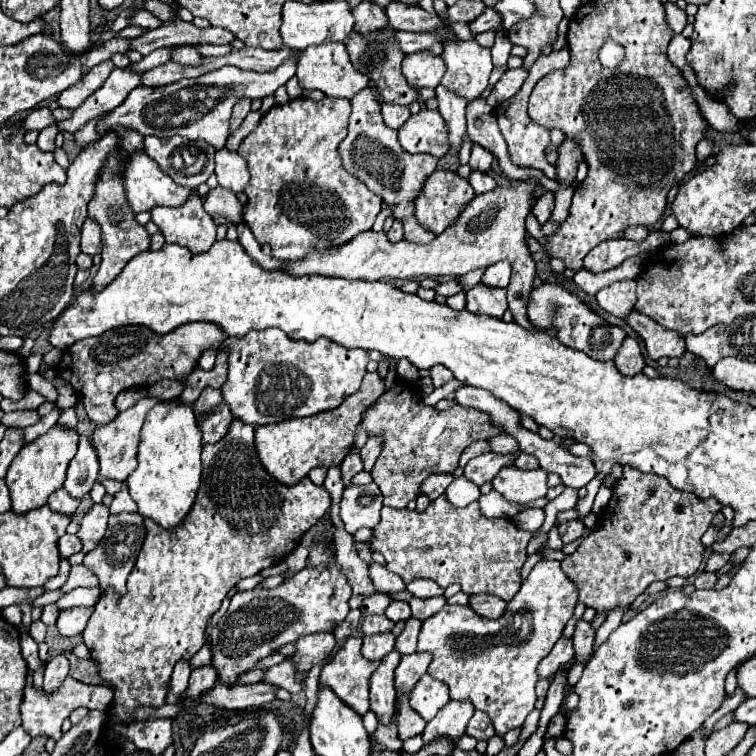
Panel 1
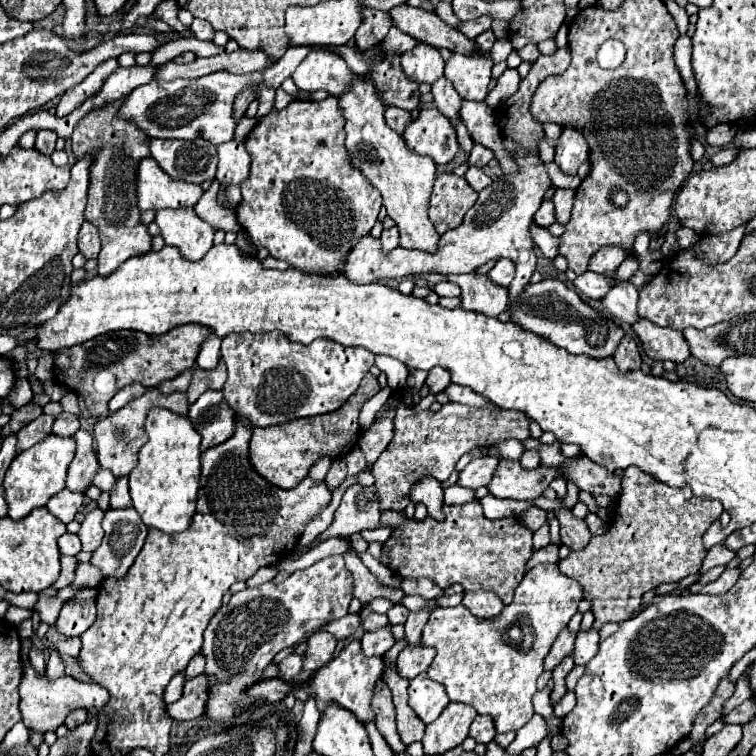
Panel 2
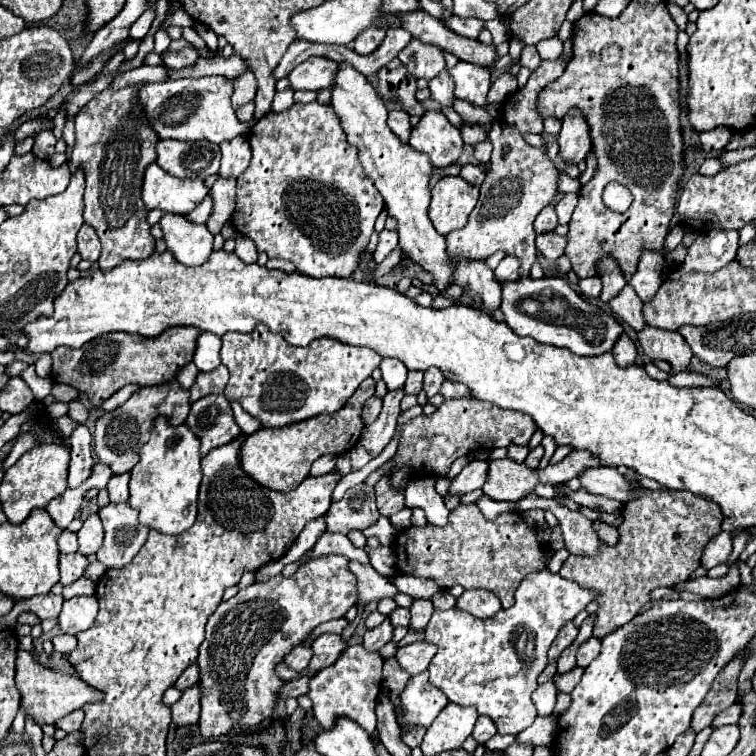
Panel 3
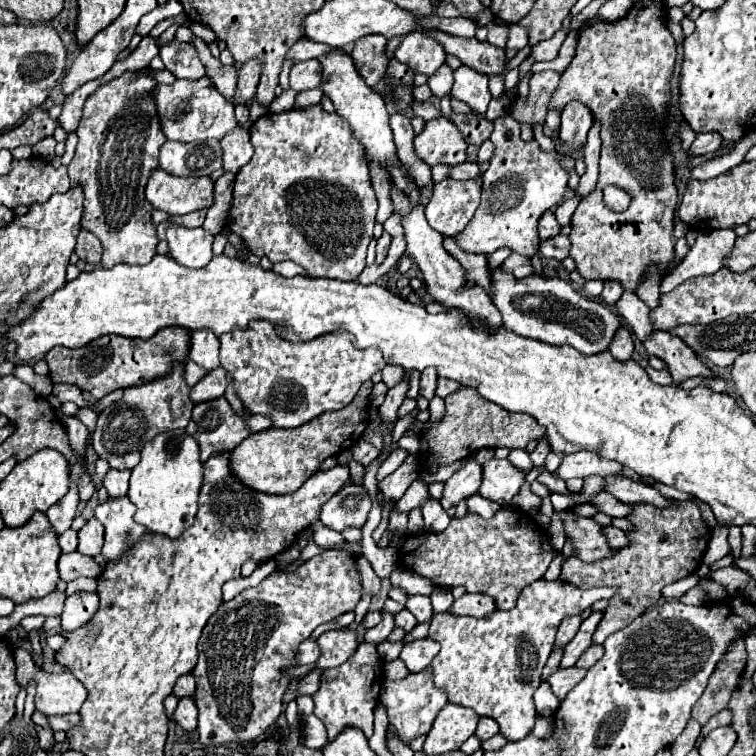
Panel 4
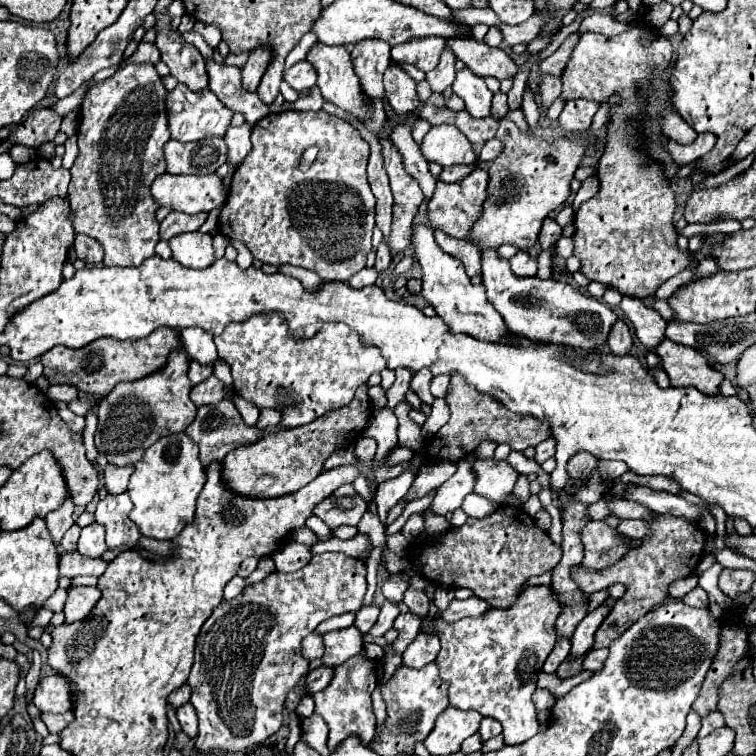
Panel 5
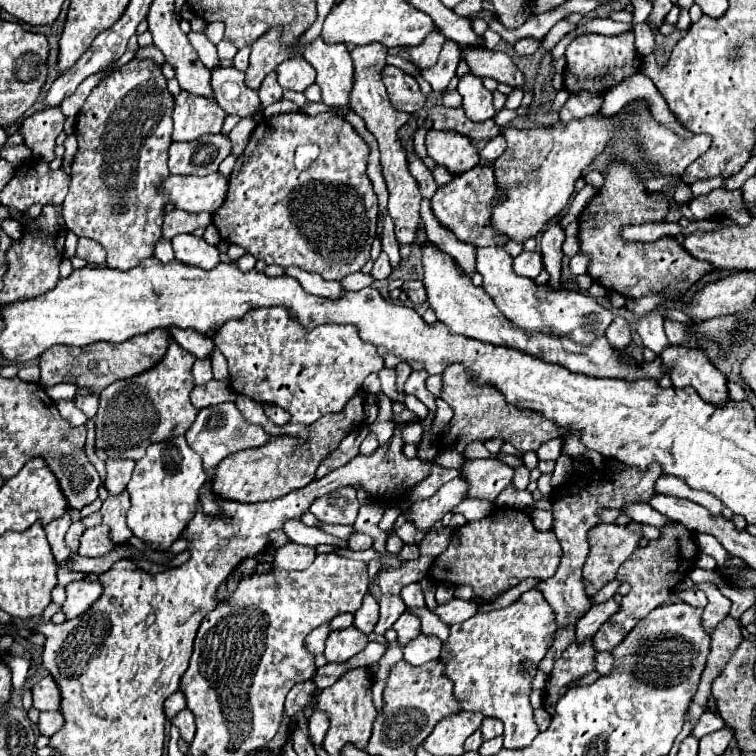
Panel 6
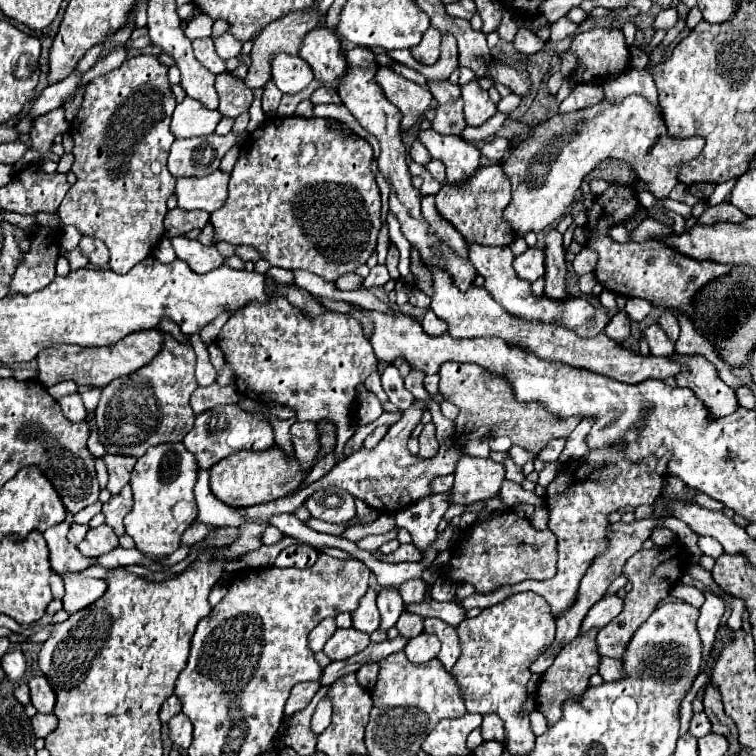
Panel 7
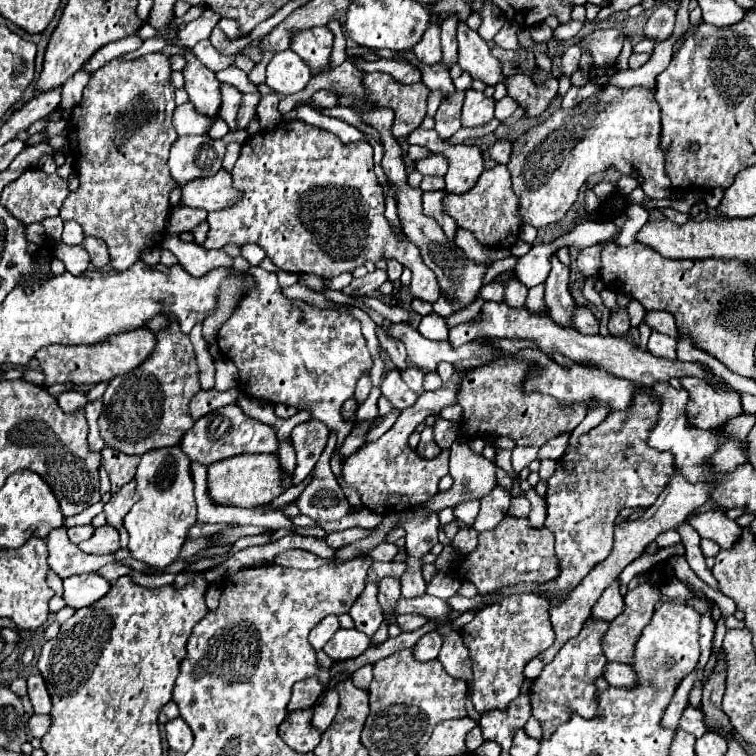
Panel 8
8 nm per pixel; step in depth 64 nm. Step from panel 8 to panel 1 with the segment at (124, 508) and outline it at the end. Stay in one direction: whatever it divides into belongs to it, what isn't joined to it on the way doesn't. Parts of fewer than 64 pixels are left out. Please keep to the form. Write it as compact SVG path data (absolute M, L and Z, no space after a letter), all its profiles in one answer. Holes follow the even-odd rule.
M126 512L124 514L110 514L108 530L104 536L106 538L92 552L86 554L84 566L94 570L94 574L100 578L100 590L114 588L114 590L118 590L118 594L122 594L122 592L126 592L126 578L134 568L136 556L138 556L144 536L146 536L144 518L140 514L126 514Z

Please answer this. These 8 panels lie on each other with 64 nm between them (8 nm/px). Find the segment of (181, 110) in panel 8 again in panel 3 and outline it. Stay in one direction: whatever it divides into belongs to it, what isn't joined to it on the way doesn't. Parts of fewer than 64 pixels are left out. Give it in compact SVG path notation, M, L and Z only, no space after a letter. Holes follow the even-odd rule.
M206 76L206 78L180 78L180 80L168 80L162 84L144 84L140 90L140 104L148 114L150 124L158 132L160 138L172 138L172 140L208 140L208 142L224 142L226 138L236 138L250 132L250 124L240 122L234 114L234 108L230 104L230 94L234 90L234 82L222 76Z

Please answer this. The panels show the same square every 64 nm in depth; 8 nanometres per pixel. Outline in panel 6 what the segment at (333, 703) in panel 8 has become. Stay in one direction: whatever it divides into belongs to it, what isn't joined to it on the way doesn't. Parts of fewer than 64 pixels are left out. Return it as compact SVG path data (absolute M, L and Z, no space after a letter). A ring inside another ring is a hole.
M314 710L312 718L310 718L310 738L316 746L316 750L320 750L320 742L329 728L328 714L324 714L324 710Z

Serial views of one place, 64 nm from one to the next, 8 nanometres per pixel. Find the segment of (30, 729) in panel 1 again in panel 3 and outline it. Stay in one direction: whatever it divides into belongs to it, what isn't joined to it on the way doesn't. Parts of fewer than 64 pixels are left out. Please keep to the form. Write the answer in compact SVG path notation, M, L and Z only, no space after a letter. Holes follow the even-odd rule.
M26 650L17 651L15 681L18 690L22 692L22 704L24 704L26 712L40 726L54 724L58 718L82 708L88 702L96 702L98 698L102 698L102 694L98 694L98 690L90 690L90 686L86 686L80 678L68 676L68 674L58 674L58 672L52 672L50 668L40 666L32 654Z

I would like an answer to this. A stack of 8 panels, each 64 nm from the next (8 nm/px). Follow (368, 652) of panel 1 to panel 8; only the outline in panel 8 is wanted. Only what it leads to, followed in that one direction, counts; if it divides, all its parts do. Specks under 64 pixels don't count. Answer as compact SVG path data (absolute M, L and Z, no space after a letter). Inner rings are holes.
M394 576L382 578L378 600L380 600L380 606L384 610L384 618L388 622L392 622L392 618L394 618L394 614L390 614L390 610L394 610L394 602L398 602L398 598L400 598L400 580Z

